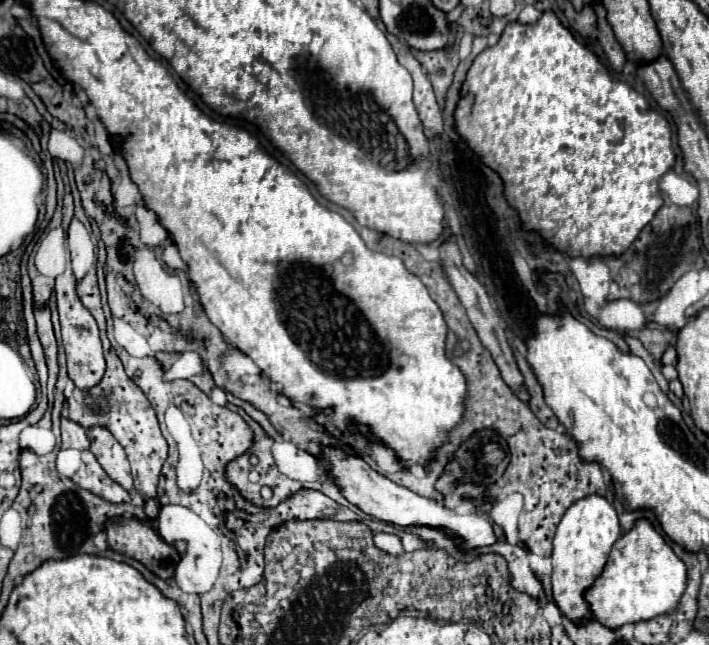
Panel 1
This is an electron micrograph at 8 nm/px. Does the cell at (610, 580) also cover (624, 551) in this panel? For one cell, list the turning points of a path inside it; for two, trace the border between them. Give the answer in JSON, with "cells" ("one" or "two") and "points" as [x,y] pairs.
{"cells":"one","points":[[611,584],[620,571],[628,560]]}

